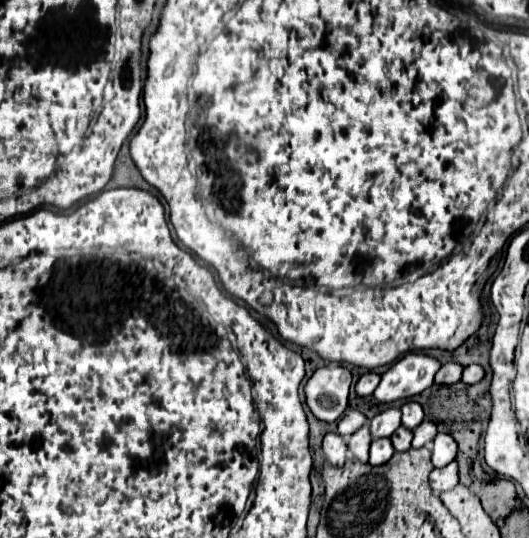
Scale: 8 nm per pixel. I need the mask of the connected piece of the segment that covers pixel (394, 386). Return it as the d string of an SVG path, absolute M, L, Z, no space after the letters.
M410 352L382 374L380 384L374 390L374 398L378 402L394 402L416 396L432 386L440 366L442 364L432 356Z

